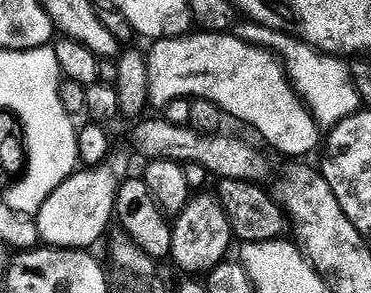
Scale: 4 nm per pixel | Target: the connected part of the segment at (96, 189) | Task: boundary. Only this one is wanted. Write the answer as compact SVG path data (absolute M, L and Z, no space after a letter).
M87 167L91 175L83 175L79 170L70 175L56 191L41 205L37 216L39 238L53 247L94 248L94 243L102 237L107 225L113 221L115 198L119 192L120 179L111 171L94 171Z

